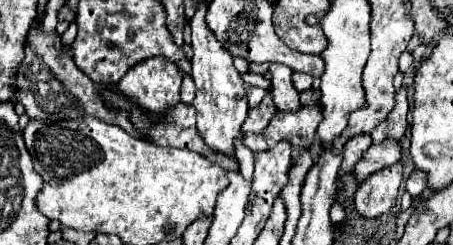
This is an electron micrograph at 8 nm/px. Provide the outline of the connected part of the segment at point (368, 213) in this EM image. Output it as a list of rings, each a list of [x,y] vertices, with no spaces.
[[[395,163],[383,171],[377,171],[377,175],[371,175],[367,183],[359,185],[353,201],[359,215],[375,219],[395,207],[401,185],[401,169],[401,163]]]

